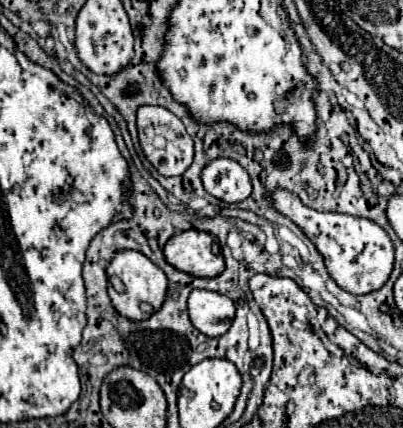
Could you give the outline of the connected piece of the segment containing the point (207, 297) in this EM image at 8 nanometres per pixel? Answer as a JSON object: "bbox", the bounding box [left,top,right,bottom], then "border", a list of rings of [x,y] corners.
{"bbox":[189,289,235,337],"border":[[[193,289],[189,295],[189,317],[193,327],[197,327],[203,335],[221,337],[233,323],[235,305],[221,293]]]}

